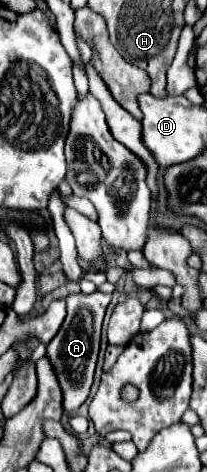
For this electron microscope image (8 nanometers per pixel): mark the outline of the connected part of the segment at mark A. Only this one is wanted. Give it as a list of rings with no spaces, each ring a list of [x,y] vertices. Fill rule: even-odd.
[[[102,292],[68,296],[66,298],[68,316],[66,316],[60,332],[48,344],[46,356],[56,372],[56,378],[62,388],[62,396],[64,396],[64,400],[62,400],[64,412],[68,412],[68,414],[76,412],[90,394],[94,368],[96,368],[96,360],[98,360],[98,350],[100,350],[100,328],[102,328],[102,320],[104,320],[104,312],[106,312],[108,304],[110,304],[110,294],[102,294]]]

